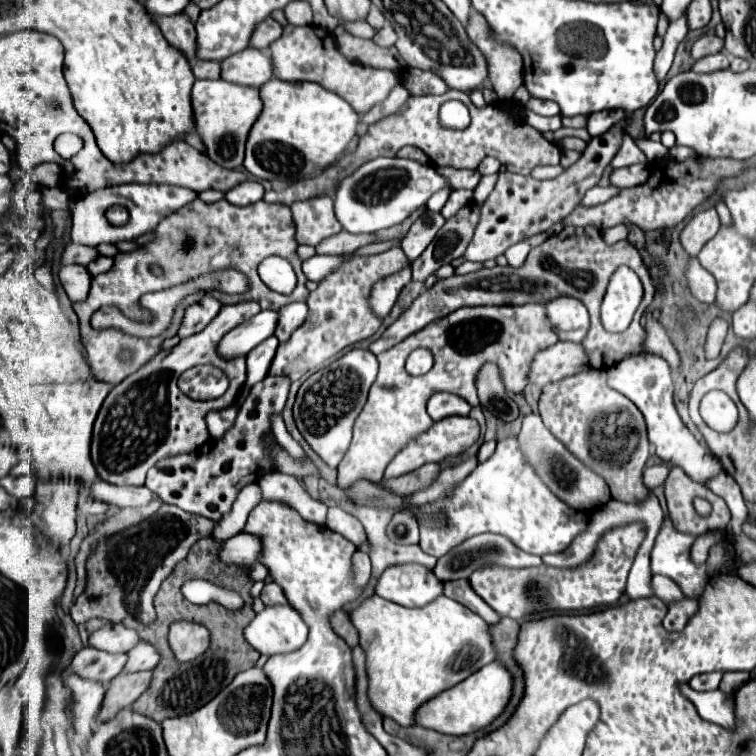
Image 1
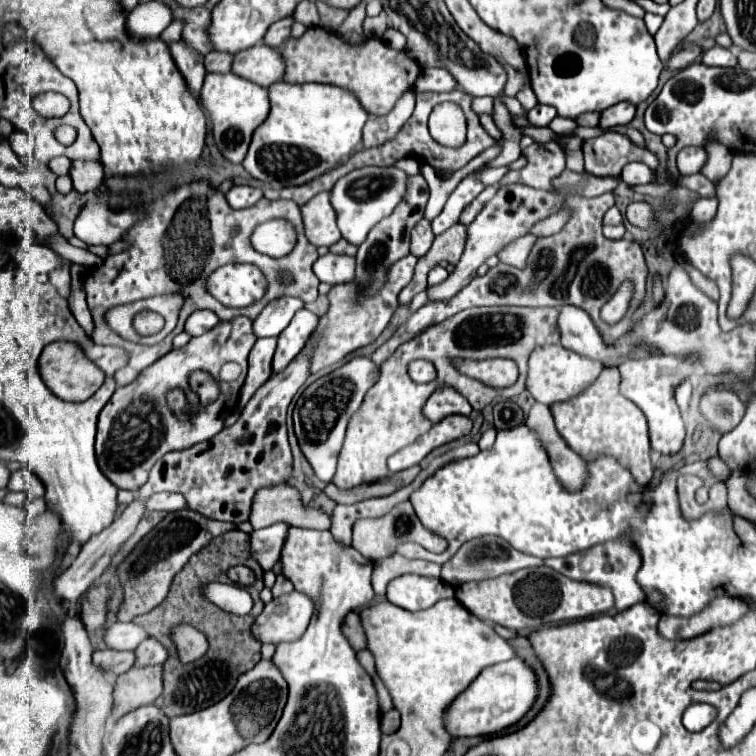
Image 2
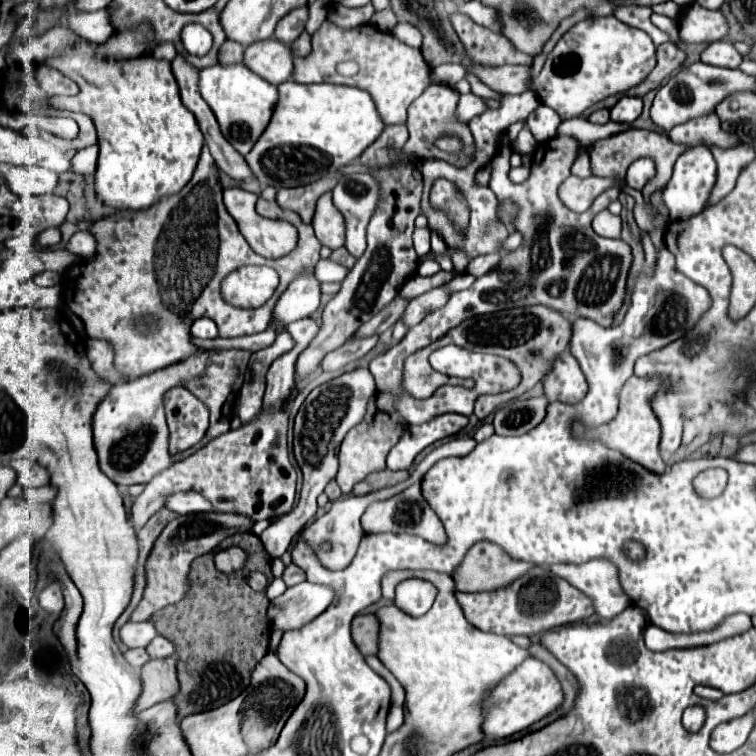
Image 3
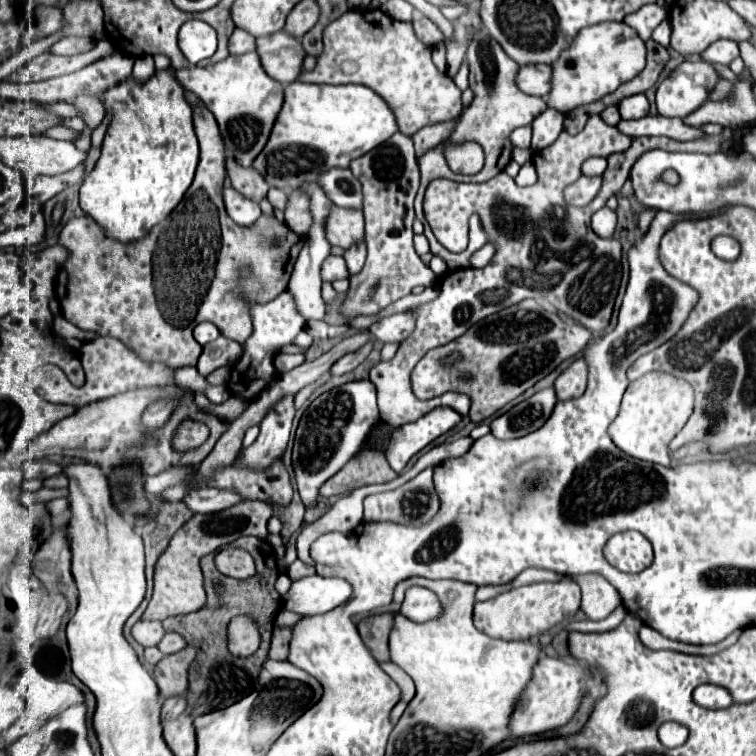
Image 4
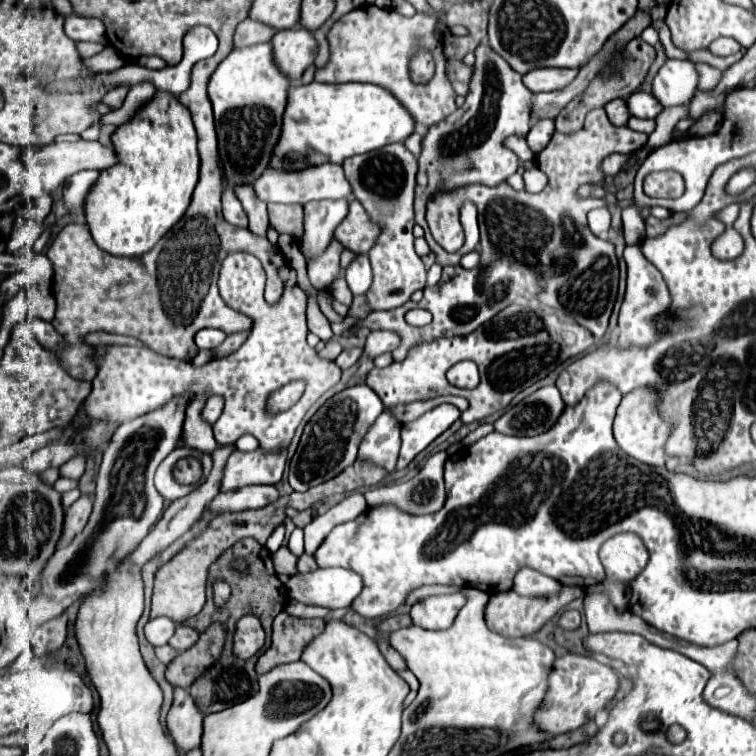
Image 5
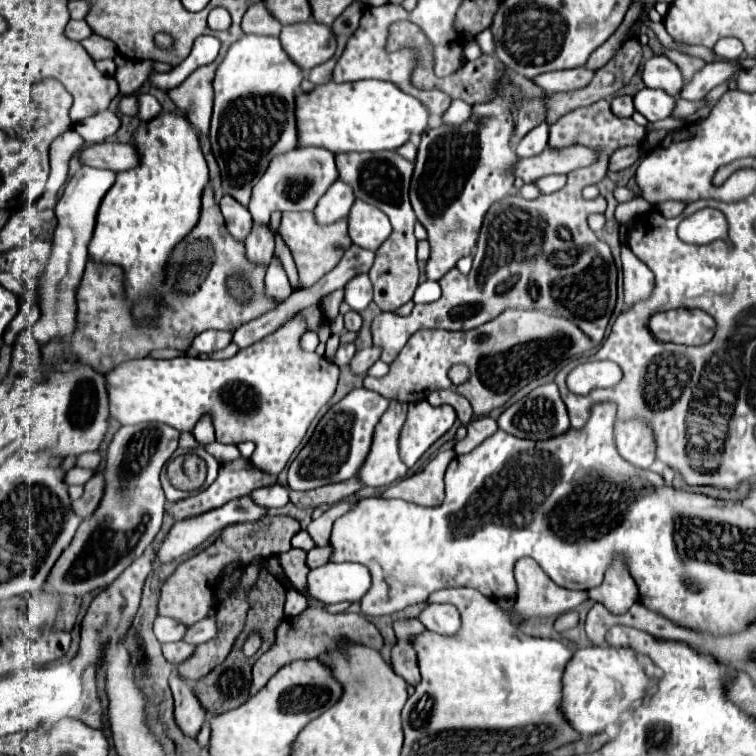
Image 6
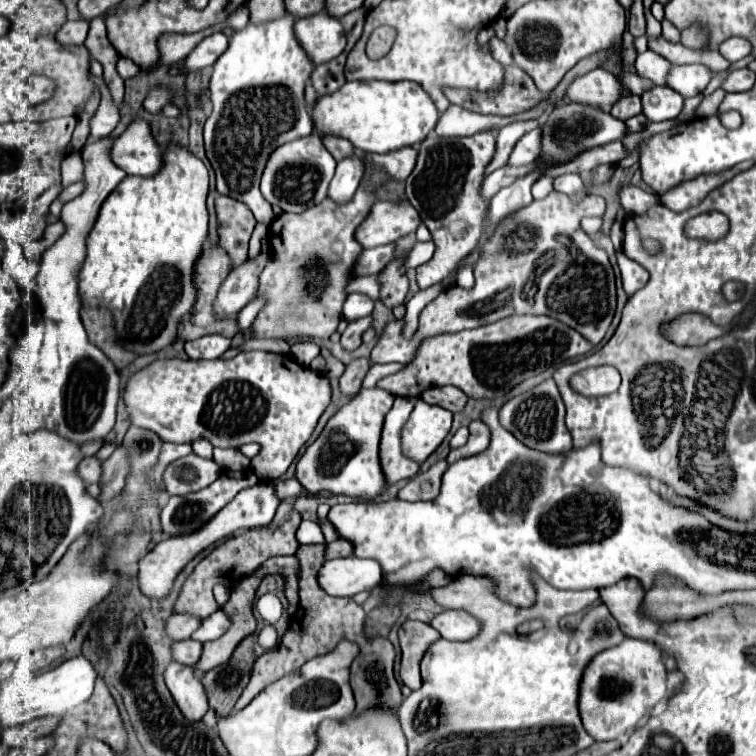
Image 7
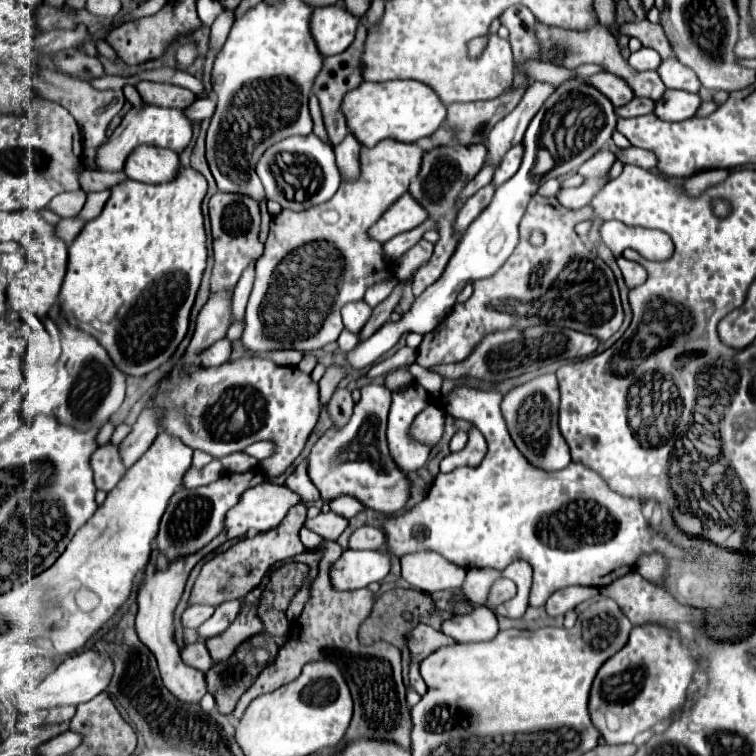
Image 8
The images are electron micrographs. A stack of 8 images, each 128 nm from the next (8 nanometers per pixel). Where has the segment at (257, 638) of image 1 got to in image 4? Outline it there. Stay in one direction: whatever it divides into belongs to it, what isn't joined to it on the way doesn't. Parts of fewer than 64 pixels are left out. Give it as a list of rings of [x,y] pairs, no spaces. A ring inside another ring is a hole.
[[[306,576],[292,582],[288,594],[282,596],[284,608],[294,610],[302,616],[326,614],[352,596],[352,586],[344,578],[324,578],[324,576]]]

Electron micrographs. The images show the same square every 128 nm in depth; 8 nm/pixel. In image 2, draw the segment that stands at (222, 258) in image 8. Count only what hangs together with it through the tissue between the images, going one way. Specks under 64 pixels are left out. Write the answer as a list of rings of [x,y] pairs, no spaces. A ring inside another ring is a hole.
[[[234,186],[226,194],[226,200],[228,200],[228,204],[232,208],[250,208],[260,198],[262,198],[262,190],[260,188],[252,188],[252,186]],[[268,220],[254,228],[250,240],[256,252],[272,258],[282,258],[294,250],[296,230],[288,220]]]

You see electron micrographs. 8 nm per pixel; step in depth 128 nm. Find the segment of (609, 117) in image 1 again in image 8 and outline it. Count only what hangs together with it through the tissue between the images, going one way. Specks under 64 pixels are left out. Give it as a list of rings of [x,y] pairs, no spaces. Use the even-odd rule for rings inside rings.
[[[666,90],[666,96],[656,102],[654,114],[668,122],[682,122],[696,116],[702,98],[686,90]]]

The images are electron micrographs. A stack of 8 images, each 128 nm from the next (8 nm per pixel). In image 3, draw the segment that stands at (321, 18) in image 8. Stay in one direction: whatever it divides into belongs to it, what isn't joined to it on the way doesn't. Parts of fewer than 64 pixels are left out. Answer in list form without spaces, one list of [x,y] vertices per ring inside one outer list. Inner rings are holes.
[[[268,38],[268,40],[258,40],[246,48],[244,64],[252,72],[258,72],[270,84],[278,86],[286,80],[292,80],[294,54],[288,44],[276,38]]]

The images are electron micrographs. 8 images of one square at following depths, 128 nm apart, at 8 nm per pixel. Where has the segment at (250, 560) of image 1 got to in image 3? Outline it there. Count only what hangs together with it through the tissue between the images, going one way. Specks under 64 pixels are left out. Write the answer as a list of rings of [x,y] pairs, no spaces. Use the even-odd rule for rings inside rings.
[[[358,368],[354,372],[348,372],[330,380],[320,388],[314,388],[304,400],[294,422],[294,458],[304,476],[300,502],[292,512],[288,512],[288,516],[278,518],[278,522],[272,522],[260,534],[260,540],[264,542],[264,548],[266,552],[270,552],[272,558],[282,556],[288,550],[292,538],[308,524],[308,520],[316,516],[316,510],[318,510],[316,498],[324,492],[326,484],[338,472],[338,448],[344,436],[348,434],[348,430],[358,426],[364,420],[368,400],[374,394],[376,394],[376,388],[374,388],[374,378],[370,376],[370,370]]]

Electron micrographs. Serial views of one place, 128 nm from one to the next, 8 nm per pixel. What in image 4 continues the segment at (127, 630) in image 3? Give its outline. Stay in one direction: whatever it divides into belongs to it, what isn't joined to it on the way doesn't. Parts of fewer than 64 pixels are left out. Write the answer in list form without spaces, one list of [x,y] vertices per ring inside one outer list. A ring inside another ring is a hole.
[[[140,620],[134,624],[132,628],[132,636],[136,638],[136,642],[140,642],[142,646],[156,646],[158,640],[162,640],[162,636],[166,634],[162,622],[148,622],[148,620]]]

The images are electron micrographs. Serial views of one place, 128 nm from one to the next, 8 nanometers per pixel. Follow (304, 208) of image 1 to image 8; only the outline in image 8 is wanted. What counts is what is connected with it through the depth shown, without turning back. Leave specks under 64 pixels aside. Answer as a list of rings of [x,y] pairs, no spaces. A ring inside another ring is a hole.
[[[406,194],[398,202],[394,202],[394,208],[388,208],[386,214],[382,214],[382,218],[370,228],[370,236],[384,244],[396,234],[416,228],[426,218],[428,212],[414,200],[414,196]]]

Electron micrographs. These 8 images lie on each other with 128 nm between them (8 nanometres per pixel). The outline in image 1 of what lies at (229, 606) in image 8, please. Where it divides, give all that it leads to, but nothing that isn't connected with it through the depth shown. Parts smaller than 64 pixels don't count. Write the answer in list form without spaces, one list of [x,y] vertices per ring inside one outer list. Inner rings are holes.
[[[140,642],[128,652],[128,662],[124,672],[140,672],[140,670],[154,670],[156,664],[160,662],[160,652],[148,644]]]

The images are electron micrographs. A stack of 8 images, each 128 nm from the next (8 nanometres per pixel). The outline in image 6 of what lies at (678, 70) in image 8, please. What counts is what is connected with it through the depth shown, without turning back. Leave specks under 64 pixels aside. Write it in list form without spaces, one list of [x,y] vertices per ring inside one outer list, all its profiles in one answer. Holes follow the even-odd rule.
[[[712,62],[712,64],[706,64],[702,70],[698,70],[694,74],[694,78],[690,82],[686,82],[682,86],[680,98],[684,98],[684,100],[702,100],[702,98],[706,98],[706,94],[714,86],[722,84],[736,70],[738,70],[738,66],[736,64],[728,64],[728,62]]]

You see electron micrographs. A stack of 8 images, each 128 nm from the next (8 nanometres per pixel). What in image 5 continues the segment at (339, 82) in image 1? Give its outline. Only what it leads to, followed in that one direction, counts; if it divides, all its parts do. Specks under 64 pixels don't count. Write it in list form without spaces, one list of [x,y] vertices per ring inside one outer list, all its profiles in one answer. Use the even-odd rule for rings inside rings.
[[[368,6],[368,8],[356,8],[356,12],[350,12],[346,16],[342,16],[342,20],[338,20],[332,30],[328,32],[328,42],[330,42],[330,62],[322,68],[316,70],[314,80],[318,82],[372,82],[378,84],[386,90],[390,90],[404,106],[406,110],[414,116],[414,120],[418,124],[424,126],[432,126],[440,120],[444,120],[446,116],[450,116],[456,110],[456,94],[450,88],[450,82],[446,78],[446,54],[444,54],[444,46],[442,40],[436,36],[436,26],[438,26],[438,16],[432,14],[424,14],[418,12],[412,18],[406,18],[402,14],[396,14],[392,8],[378,8],[378,6]],[[416,46],[426,46],[432,48],[434,54],[434,62],[436,62],[436,74],[428,84],[414,84],[410,82],[410,78],[406,76],[406,54],[412,54]]]

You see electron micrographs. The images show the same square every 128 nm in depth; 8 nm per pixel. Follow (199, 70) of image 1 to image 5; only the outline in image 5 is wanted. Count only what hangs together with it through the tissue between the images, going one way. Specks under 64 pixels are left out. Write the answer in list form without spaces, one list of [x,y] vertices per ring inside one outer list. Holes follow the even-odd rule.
[[[246,18],[238,24],[236,28],[236,34],[234,34],[234,46],[240,48],[240,46],[250,46],[250,44],[258,44],[258,42],[270,42],[272,36],[276,34],[278,30],[272,28],[272,26],[266,26],[258,20],[252,20],[252,18]]]

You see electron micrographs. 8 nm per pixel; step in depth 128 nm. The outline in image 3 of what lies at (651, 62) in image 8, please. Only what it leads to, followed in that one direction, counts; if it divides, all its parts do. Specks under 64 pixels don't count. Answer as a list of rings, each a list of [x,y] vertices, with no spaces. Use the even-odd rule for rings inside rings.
[[[696,62],[680,70],[676,76],[672,76],[658,92],[650,110],[652,120],[658,124],[660,130],[672,130],[674,126],[682,124],[684,120],[690,120],[694,116],[712,112],[718,102],[722,102],[728,94],[738,90],[754,90],[754,76],[748,76],[740,70],[730,68],[718,68],[704,62]]]

